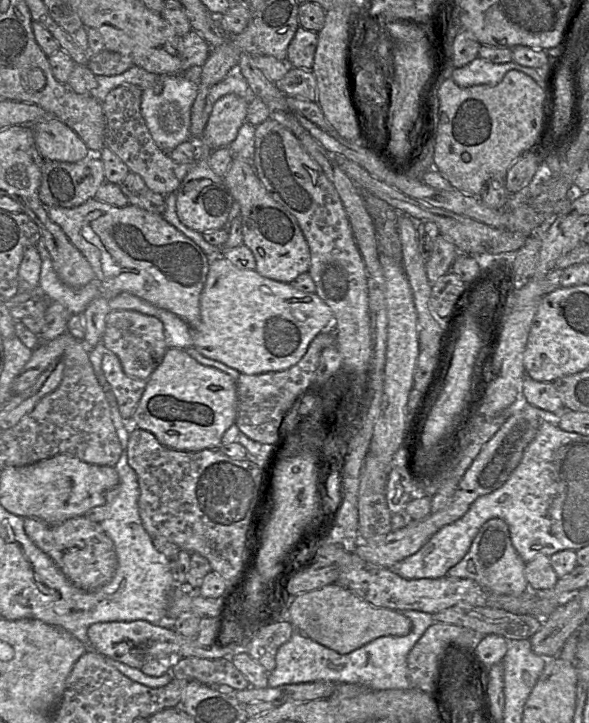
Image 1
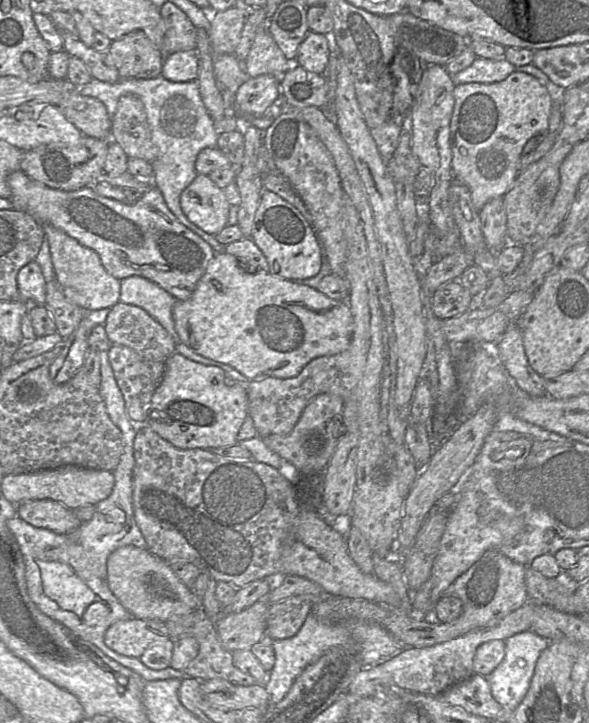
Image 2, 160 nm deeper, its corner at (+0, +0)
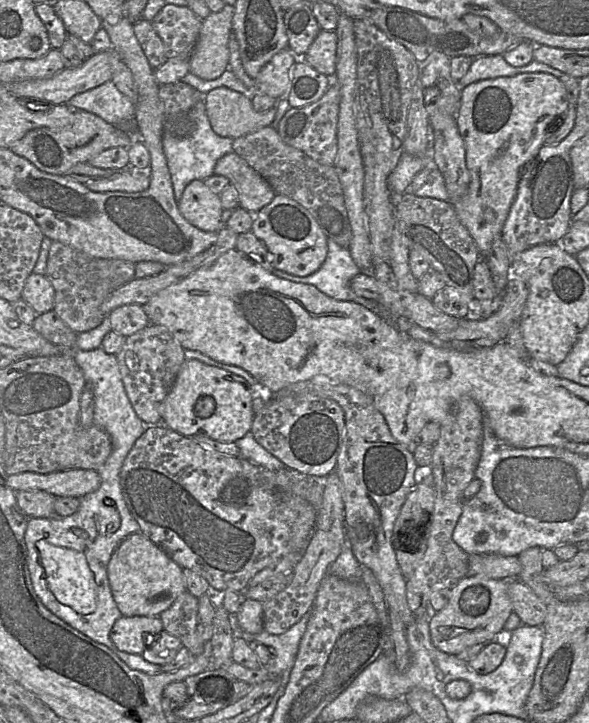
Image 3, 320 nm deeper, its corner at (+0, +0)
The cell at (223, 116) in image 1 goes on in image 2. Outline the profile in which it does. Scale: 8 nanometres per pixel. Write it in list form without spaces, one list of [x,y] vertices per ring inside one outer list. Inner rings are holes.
[[[261,74],[244,82],[234,95],[234,112],[243,116],[263,116],[265,110],[281,95],[281,87],[277,77],[271,74]]]

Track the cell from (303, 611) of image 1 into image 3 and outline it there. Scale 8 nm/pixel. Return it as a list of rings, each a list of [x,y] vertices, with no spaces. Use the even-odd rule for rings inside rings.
[[[467,575],[452,589],[448,604],[430,620],[429,629],[433,645],[439,650],[458,655],[480,643],[491,643],[500,633],[513,612],[507,592],[508,581]]]

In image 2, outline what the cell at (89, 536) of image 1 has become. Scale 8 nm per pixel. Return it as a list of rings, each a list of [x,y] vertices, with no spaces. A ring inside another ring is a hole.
[[[51,499],[22,501],[16,504],[16,513],[28,524],[56,534],[72,532],[81,524],[71,509]]]

